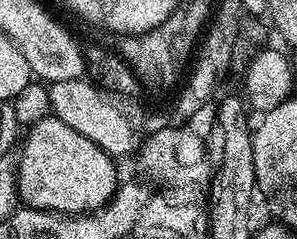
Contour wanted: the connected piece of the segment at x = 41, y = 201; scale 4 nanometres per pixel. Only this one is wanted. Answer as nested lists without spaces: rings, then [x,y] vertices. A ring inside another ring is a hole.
[[[52,115],[28,126],[26,133],[17,157],[17,196],[28,208],[76,215],[92,213],[113,198],[119,184],[114,158],[87,135],[79,135]]]

